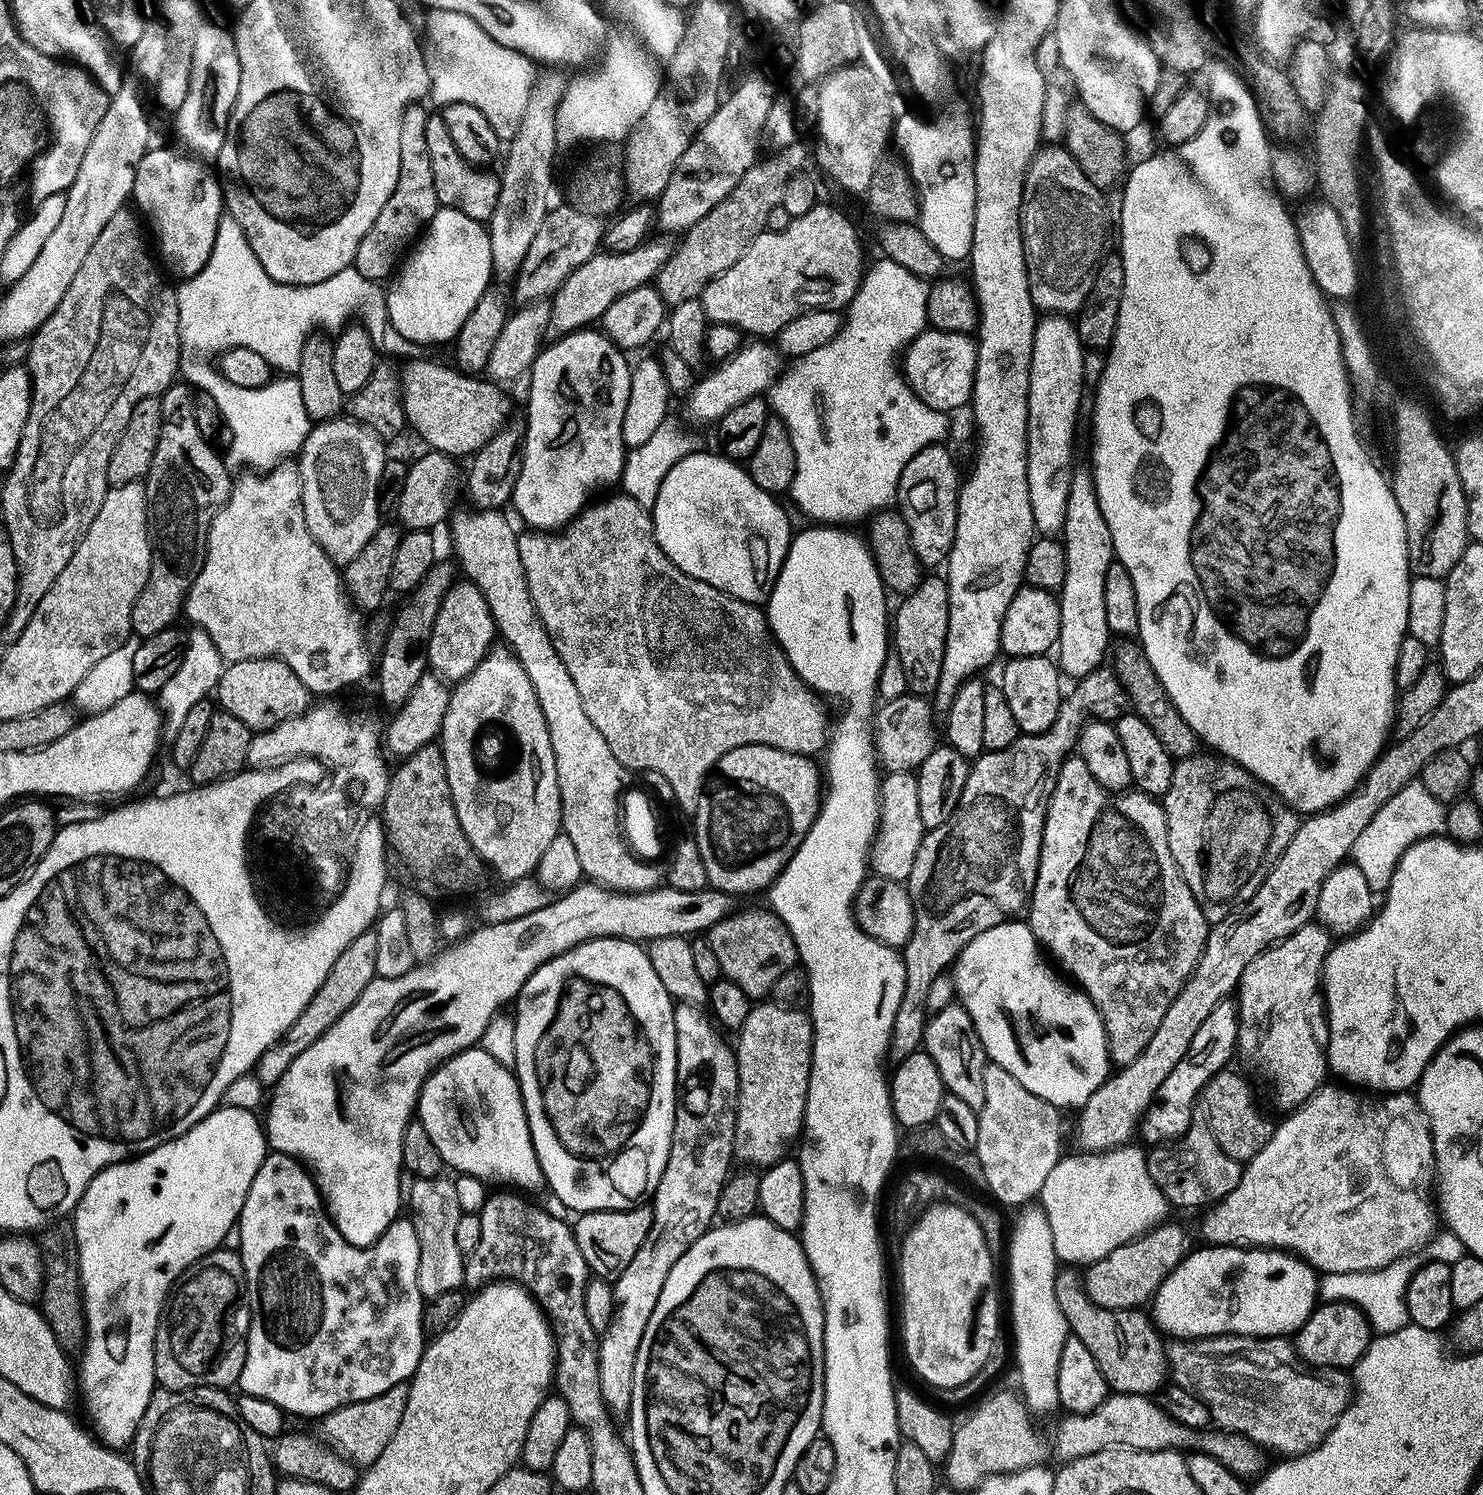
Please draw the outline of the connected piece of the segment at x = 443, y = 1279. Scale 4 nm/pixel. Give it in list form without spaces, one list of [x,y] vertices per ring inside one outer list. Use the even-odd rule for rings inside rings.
[[[441,1174],[429,1180],[413,1179],[412,1189],[406,1192],[407,1207],[412,1207],[410,1219],[418,1234],[418,1290],[425,1301],[460,1288],[464,1280],[465,1257],[456,1241],[458,1218],[464,1213],[459,1208],[454,1179],[446,1177]]]

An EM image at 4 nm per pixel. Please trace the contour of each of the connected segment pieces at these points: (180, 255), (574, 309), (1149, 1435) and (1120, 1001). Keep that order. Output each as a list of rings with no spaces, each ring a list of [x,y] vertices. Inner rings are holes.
[[[149,147],[144,157],[136,164],[134,186],[131,199],[148,215],[148,224],[152,227],[152,236],[156,239],[155,251],[160,251],[159,259],[179,278],[187,278],[198,274],[206,266],[210,254],[214,250],[214,238],[218,234],[218,226],[225,211],[224,194],[217,173],[204,160],[191,156],[188,152],[171,152],[168,148]]]
[[[654,240],[629,252],[597,251],[585,264],[578,266],[578,270],[574,270],[574,274],[570,274],[570,278],[566,278],[566,282],[550,297],[547,335],[559,338],[587,329],[599,321],[610,302],[630,290],[638,290],[643,284],[652,284],[674,251],[672,244]]]
[[[1117,1392],[1109,1394],[1102,1402],[1102,1406],[1098,1406],[1092,1412],[1087,1412],[1081,1416],[1071,1414],[1063,1417],[1065,1420],[1056,1428],[1056,1452],[1061,1457],[1061,1461],[1077,1460],[1086,1454],[1098,1454],[1102,1450],[1110,1450],[1111,1448],[1133,1448],[1134,1450],[1146,1450],[1147,1452],[1166,1452],[1169,1450],[1191,1450],[1192,1452],[1205,1452],[1214,1458],[1218,1458],[1218,1462],[1222,1462],[1222,1466],[1226,1466],[1233,1474],[1241,1478],[1256,1478],[1265,1471],[1264,1464],[1265,1453],[1255,1444],[1247,1440],[1245,1436],[1239,1436],[1236,1432],[1225,1432],[1223,1430],[1204,1430],[1199,1428],[1191,1428],[1184,1426],[1182,1422],[1175,1421],[1170,1414],[1166,1413],[1159,1407],[1155,1399],[1139,1396],[1138,1394],[1122,1394]]]
[[[1073,754],[1060,765],[1060,773],[1056,779],[1056,789],[1048,800],[1048,809],[1042,830],[1042,846],[1040,847],[1040,861],[1036,867],[1036,884],[1032,887],[1030,903],[1026,908],[1026,923],[1036,936],[1039,947],[1051,959],[1056,959],[1066,971],[1067,975],[1092,999],[1092,1004],[1098,1011],[1104,1023],[1104,1033],[1108,1039],[1108,1055],[1111,1063],[1123,1066],[1134,1062],[1146,1050],[1147,1043],[1158,1029],[1158,1024],[1170,1009],[1174,998],[1178,997],[1184,983],[1198,966],[1199,956],[1206,946],[1210,921],[1204,917],[1194,894],[1190,894],[1190,886],[1182,878],[1174,858],[1170,854],[1170,842],[1166,830],[1166,814],[1163,803],[1155,796],[1148,796],[1139,790],[1112,791],[1102,787],[1090,774],[1086,762],[1079,754]]]

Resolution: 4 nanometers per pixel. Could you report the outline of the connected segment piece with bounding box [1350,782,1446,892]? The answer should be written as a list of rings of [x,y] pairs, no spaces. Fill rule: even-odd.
[[[1420,782],[1406,785],[1378,810],[1370,824],[1358,834],[1350,853],[1353,863],[1360,867],[1373,892],[1387,891],[1400,856],[1410,845],[1428,839],[1429,836],[1441,835],[1445,831],[1445,811],[1445,805],[1434,798]]]

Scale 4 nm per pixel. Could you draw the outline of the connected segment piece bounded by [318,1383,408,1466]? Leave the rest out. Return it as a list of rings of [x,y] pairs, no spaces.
[[[408,1384],[390,1386],[386,1394],[378,1394],[369,1400],[354,1402],[326,1414],[319,1421],[319,1435],[325,1444],[335,1448],[342,1456],[348,1457],[357,1466],[372,1464],[382,1450],[386,1450],[386,1442],[394,1438],[394,1430],[398,1430],[398,1422],[402,1422],[402,1410],[406,1410]]]

